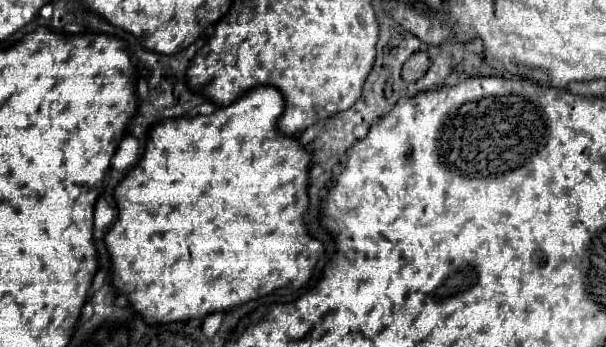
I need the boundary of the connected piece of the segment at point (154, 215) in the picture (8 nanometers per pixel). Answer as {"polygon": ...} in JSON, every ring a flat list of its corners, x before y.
{"polygon":[[259,86,249,90,229,106,219,106,211,116,197,114,197,116,183,116,183,118,167,118,153,126,141,160,137,162,137,166,129,170,129,174,115,188,119,214,113,228,105,236,107,250,115,264,113,284,117,286,119,294,127,296,131,306,143,318,147,318,147,322,181,322,191,318,203,318,205,314,221,312,221,310,227,312,259,296,273,294,273,292,289,292,309,282,325,250,325,244,309,234,307,224,303,220,303,216,309,210,309,170,311,170,309,164,313,154,309,148,305,148,305,144,301,144,299,136,287,136,279,130,277,122,283,110,285,110,283,94,273,86]]}

